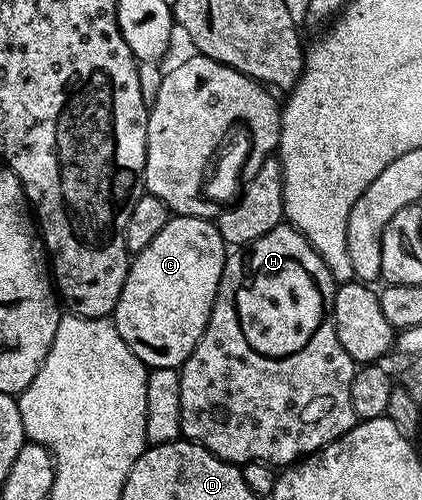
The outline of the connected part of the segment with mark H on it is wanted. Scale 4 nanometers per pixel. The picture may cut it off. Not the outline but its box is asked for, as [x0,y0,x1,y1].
[180,223,358,467]

